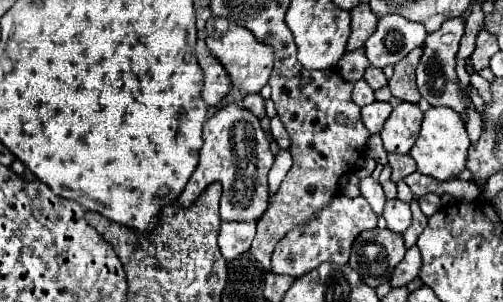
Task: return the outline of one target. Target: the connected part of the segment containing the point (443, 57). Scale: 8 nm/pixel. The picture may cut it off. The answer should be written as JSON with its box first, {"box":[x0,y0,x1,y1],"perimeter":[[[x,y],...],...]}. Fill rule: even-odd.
{"box":[416,17,470,123],"perimeter":[[[464,17],[448,19],[436,33],[430,33],[430,39],[426,39],[426,45],[424,45],[424,55],[416,69],[416,77],[418,77],[420,95],[432,107],[450,107],[462,117],[464,123],[468,123],[470,105],[460,95],[460,81],[456,75],[456,53],[458,53],[458,43],[462,35],[464,35]]]}

